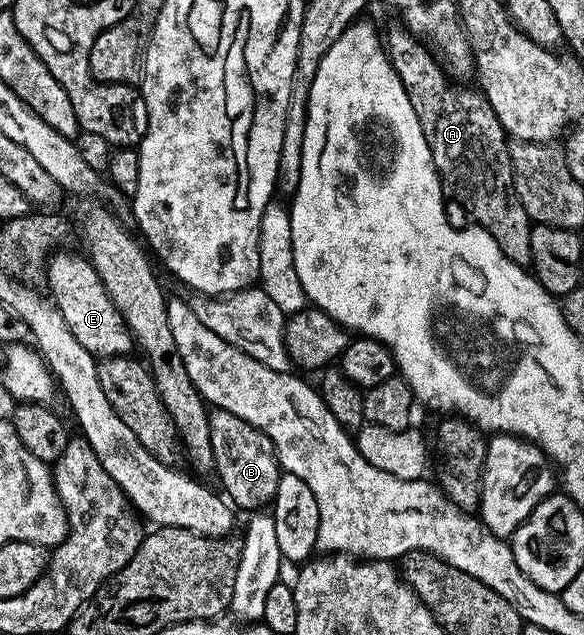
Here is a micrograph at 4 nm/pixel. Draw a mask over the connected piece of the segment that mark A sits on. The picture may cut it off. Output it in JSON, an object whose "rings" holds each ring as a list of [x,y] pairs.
{"rings":[[[398,25],[385,35],[391,64],[395,66],[399,80],[407,90],[413,113],[417,113],[417,121],[421,121],[425,141],[429,141],[431,156],[439,171],[439,177],[443,180],[446,194],[450,198],[452,195],[457,202],[464,203],[471,210],[471,215],[475,218],[472,220],[495,238],[497,245],[501,245],[501,249],[514,263],[530,264],[529,233],[533,220],[527,216],[527,210],[515,195],[515,174],[511,168],[511,148],[507,132],[503,130],[497,113],[493,113],[482,90],[452,82],[444,64],[438,58],[435,60],[418,41],[420,40],[403,25]]]}

